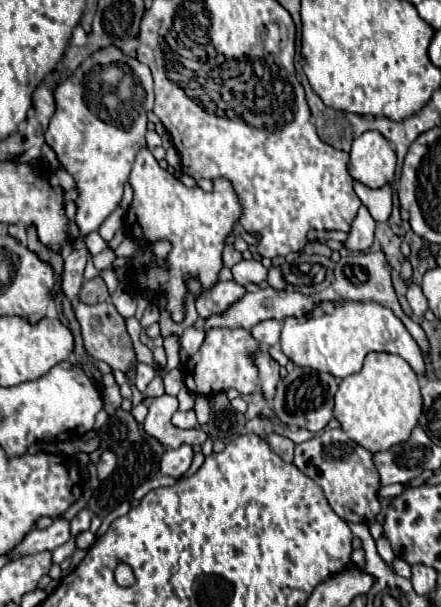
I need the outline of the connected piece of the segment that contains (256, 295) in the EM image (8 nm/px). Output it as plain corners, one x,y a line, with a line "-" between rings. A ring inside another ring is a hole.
261,288
257,292
249,292
245,294
239,302
235,302
227,312
219,314
219,316
211,316
203,322
205,330
209,328
217,328
217,326
229,326
229,328
245,328
251,330
255,324
275,318
275,320
285,320
287,316
307,316
307,312
311,312
311,308
315,308
315,304
321,304
323,300
317,300
313,296
299,296
299,292
283,292
283,290
275,290
275,288

